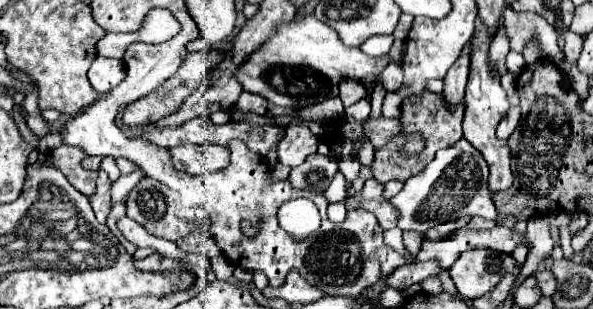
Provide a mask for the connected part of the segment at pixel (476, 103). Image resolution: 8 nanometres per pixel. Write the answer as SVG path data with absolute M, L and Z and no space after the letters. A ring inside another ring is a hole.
M477 17L475 19L475 33L471 37L471 65L469 65L469 81L465 91L465 117L463 117L463 137L481 151L485 161L489 163L489 191L503 191L511 187L513 175L511 175L511 153L507 151L507 141L499 141L495 137L495 129L499 121L509 111L509 99L505 89L501 87L501 77L495 73L495 67L489 65L489 45L491 45L491 33L487 25Z

